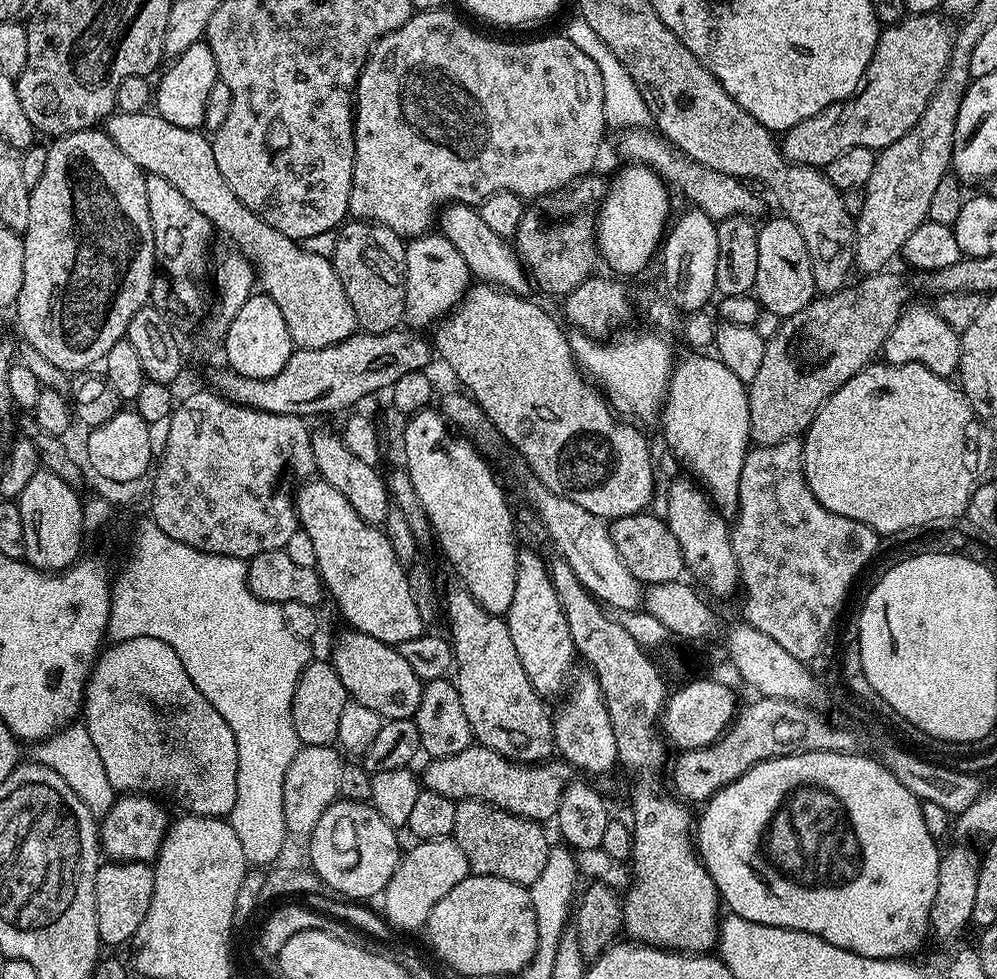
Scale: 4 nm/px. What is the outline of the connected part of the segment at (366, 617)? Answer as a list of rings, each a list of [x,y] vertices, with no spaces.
[[[319,478],[309,479],[301,483],[294,492],[294,503],[296,506],[296,518],[303,535],[310,538],[314,546],[315,569],[320,574],[327,595],[332,596],[334,603],[340,607],[340,612],[349,620],[351,627],[357,632],[365,632],[371,636],[381,638],[407,638],[421,636],[426,632],[426,625],[422,622],[422,614],[418,614],[418,606],[414,606],[414,598],[410,594],[410,582],[405,565],[400,565],[396,557],[396,548],[388,541],[388,536],[383,527],[368,524],[342,498],[334,486]]]

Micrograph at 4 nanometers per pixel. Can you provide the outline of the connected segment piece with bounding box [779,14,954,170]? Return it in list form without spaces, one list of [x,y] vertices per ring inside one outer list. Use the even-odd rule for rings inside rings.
[[[908,14],[903,20],[885,27],[880,33],[874,54],[868,63],[862,87],[846,100],[839,100],[826,110],[798,122],[798,126],[788,129],[779,141],[780,151],[792,164],[805,164],[811,168],[827,169],[834,158],[846,154],[846,150],[855,148],[871,148],[879,150],[898,142],[902,134],[906,134],[922,118],[922,110],[930,102],[934,90],[942,82],[944,72],[952,57],[954,28],[940,14]]]

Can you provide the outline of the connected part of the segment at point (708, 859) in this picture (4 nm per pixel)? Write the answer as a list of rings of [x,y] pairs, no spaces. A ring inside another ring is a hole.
[[[807,752],[806,754],[794,754],[793,756],[767,760],[750,770],[746,770],[746,774],[742,774],[742,778],[730,782],[730,786],[726,786],[722,790],[718,790],[703,805],[704,813],[701,816],[699,813],[698,823],[694,828],[694,843],[699,851],[701,860],[704,861],[706,870],[710,874],[710,878],[714,878],[714,886],[720,891],[721,901],[726,905],[727,911],[731,915],[741,916],[750,922],[758,922],[762,926],[778,926],[779,928],[789,928],[806,934],[814,934],[842,950],[850,950],[867,960],[870,958],[878,958],[879,960],[908,958],[911,957],[911,952],[918,951],[923,946],[924,939],[929,939],[930,936],[930,921],[932,907],[934,906],[934,894],[938,894],[938,866],[940,865],[942,852],[941,849],[936,849],[936,844],[938,844],[937,837],[932,836],[930,830],[926,830],[926,822],[922,819],[922,810],[920,809],[921,801],[917,800],[914,794],[910,794],[910,790],[906,790],[906,786],[902,786],[902,782],[898,782],[898,778],[894,778],[894,774],[890,774],[890,770],[885,768],[879,759],[873,758],[871,760],[868,756],[860,755],[851,752]]]

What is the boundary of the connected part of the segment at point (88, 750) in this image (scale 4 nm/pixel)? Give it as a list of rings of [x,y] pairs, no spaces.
[[[73,722],[47,740],[39,741],[33,748],[36,749],[33,750],[31,759],[59,774],[62,782],[66,782],[66,786],[78,794],[78,798],[91,810],[93,816],[102,818],[111,810],[118,793],[110,786],[110,778],[106,778],[106,766],[102,766],[102,758],[83,723]]]

